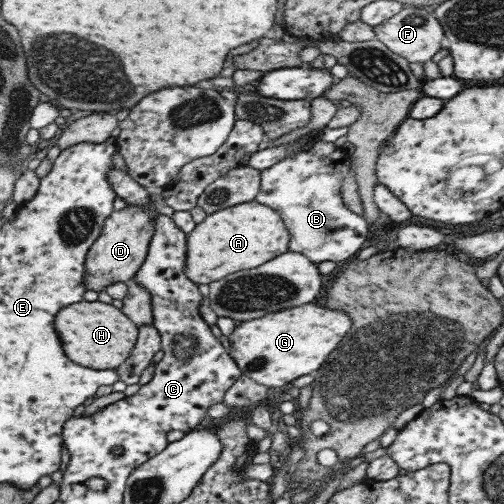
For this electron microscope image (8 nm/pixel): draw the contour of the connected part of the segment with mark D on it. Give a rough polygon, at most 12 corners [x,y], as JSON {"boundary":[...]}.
{"boundary":[[125,204],[85,255],[85,290],[139,270],[157,210]]}

